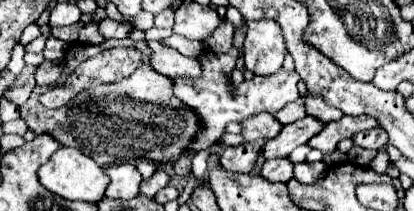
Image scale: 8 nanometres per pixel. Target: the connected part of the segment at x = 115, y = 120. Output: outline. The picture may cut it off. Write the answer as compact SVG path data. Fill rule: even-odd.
M107 39L100 45L73 43L63 60L58 83L64 83L85 59L116 47L132 47L142 52L142 66L128 80L88 88L58 110L44 108L38 100L38 94L32 94L28 102L20 108L20 116L36 134L50 132L62 146L80 148L84 154L92 156L100 166L114 162L132 162L140 158L172 164L188 152L188 144L192 144L192 140L196 140L196 136L200 134L200 116L196 116L196 112L176 100L176 94L172 92L172 80L168 76L160 76L150 66L150 48L146 40Z

